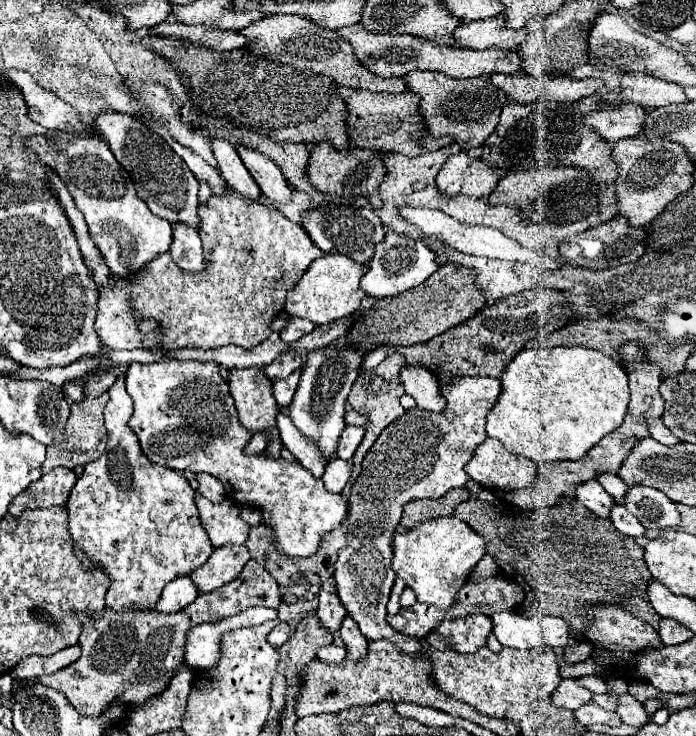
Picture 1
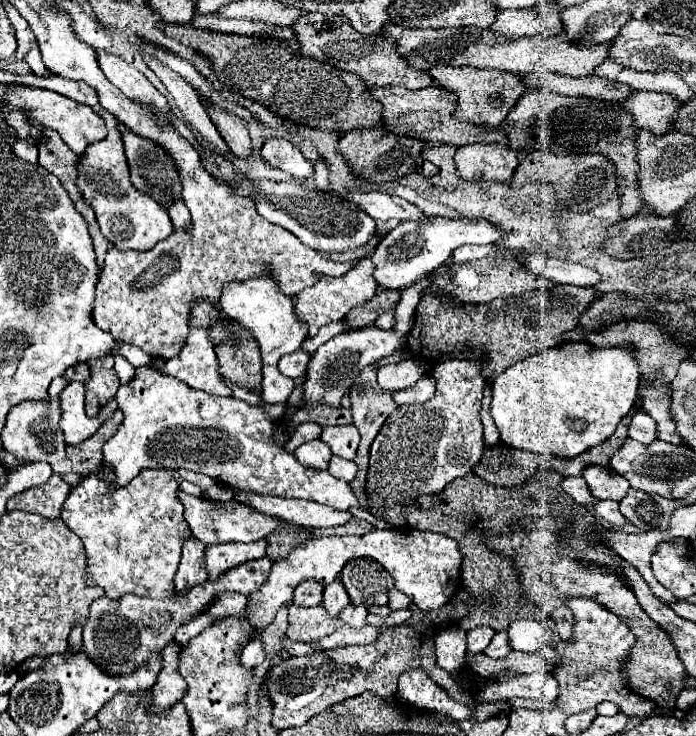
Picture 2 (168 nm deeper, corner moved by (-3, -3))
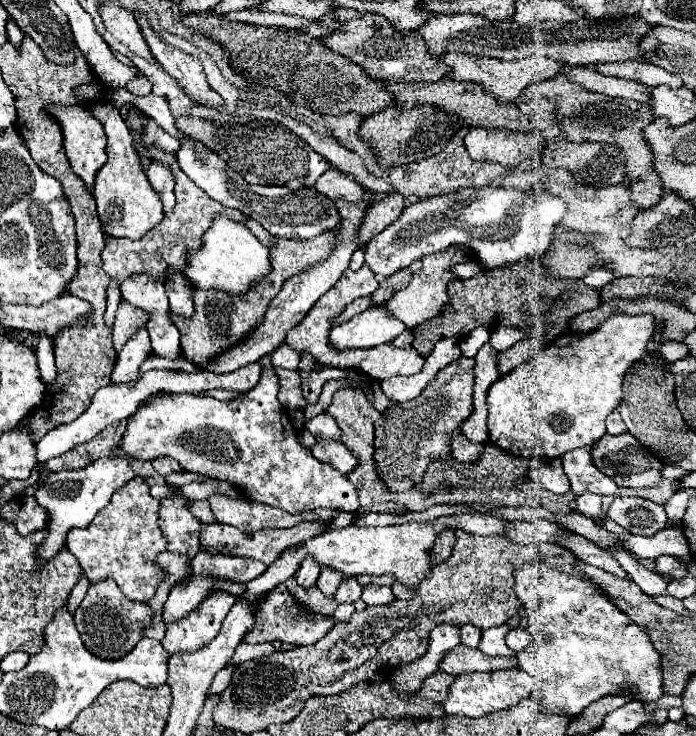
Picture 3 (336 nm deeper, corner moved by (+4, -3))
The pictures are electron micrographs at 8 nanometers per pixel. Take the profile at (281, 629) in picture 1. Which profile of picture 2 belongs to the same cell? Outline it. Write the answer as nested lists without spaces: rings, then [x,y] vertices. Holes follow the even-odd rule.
[[[253,638],[249,644],[247,644],[247,650],[243,650],[243,664],[253,668],[253,666],[259,666],[263,660],[265,660],[265,642],[261,638]]]

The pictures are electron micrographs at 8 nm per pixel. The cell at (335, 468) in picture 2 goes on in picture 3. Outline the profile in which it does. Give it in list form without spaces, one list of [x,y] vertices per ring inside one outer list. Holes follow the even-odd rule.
[[[316,440],[312,446],[312,456],[320,462],[328,462],[342,474],[350,474],[358,466],[358,458],[340,440]]]

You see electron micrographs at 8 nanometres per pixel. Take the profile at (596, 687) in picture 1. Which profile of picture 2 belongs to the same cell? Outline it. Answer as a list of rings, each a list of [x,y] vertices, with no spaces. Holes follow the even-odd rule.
[[[571,598],[569,606],[575,614],[573,642],[571,644],[559,642],[555,646],[559,652],[555,678],[561,686],[557,708],[561,708],[565,714],[577,714],[593,708],[593,700],[611,700],[629,718],[647,718],[653,712],[655,704],[639,694],[636,699],[637,694],[627,686],[627,680],[619,668],[623,666],[625,654],[631,650],[635,642],[629,628],[607,608],[603,608],[591,598]]]

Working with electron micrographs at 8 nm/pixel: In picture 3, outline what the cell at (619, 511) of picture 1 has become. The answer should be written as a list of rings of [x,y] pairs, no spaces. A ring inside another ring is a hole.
[[[584,492],[580,496],[574,498],[576,502],[576,510],[588,518],[596,518],[600,516],[600,508],[602,508],[602,498],[598,494],[592,492]]]

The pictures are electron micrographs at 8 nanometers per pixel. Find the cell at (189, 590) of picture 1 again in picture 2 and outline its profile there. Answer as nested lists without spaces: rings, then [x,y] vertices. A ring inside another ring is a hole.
[[[189,538],[185,542],[181,564],[175,574],[175,594],[183,594],[183,592],[191,590],[193,586],[199,586],[207,580],[203,554],[205,554],[203,542],[199,542],[195,538]]]

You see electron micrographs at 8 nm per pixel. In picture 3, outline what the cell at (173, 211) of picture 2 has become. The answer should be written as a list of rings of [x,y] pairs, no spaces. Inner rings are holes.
[[[150,160],[148,162],[148,168],[146,168],[146,176],[152,184],[152,188],[156,190],[156,194],[160,196],[162,204],[164,204],[164,210],[168,212],[176,200],[174,200],[174,174],[172,174],[172,168],[164,162],[156,162],[156,160]]]

